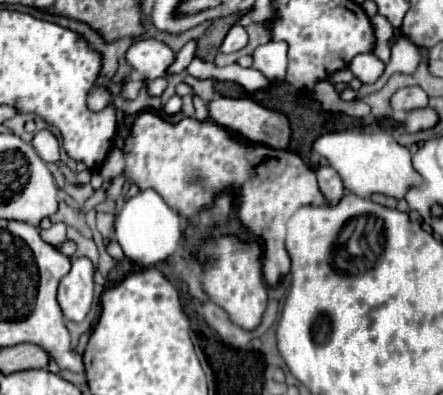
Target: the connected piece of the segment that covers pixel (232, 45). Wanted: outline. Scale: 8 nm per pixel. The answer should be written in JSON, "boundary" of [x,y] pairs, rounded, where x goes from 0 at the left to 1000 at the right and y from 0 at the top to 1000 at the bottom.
{"boundary":[[[526,61],[521,76],[512,81],[503,111],[499,111],[499,132],[535,132],[558,111],[558,81],[544,61]]]}

